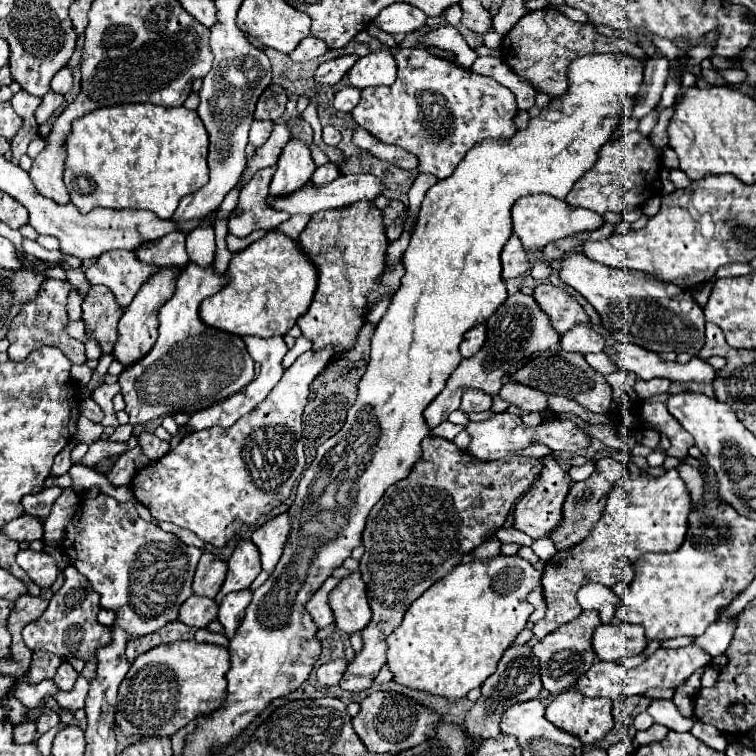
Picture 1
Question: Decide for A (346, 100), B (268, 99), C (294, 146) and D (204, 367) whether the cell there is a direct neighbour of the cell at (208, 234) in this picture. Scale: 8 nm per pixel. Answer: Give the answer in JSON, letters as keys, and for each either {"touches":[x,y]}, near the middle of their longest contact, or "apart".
{"A":"apart","B":"apart","C":"apart","D":{"touches":[200,266]}}

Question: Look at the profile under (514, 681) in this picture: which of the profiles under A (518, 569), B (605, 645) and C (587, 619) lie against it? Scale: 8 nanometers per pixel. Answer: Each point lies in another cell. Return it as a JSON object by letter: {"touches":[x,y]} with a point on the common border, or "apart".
{"A":{"touches":[496,666]},"B":"apart","C":{"touches":[538,665]}}

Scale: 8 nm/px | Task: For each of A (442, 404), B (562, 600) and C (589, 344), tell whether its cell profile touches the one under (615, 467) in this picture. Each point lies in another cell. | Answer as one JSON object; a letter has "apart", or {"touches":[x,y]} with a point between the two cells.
{"A":"apart","B":{"touches":[597,521]},"C":"apart"}

